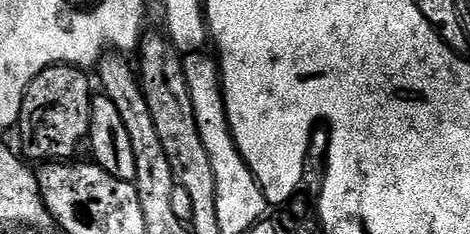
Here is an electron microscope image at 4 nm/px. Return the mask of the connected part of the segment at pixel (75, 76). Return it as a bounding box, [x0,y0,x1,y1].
[18,66,94,162]

